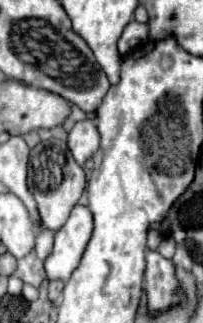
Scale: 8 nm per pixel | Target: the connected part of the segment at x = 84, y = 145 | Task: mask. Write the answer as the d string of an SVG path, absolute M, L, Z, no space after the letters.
M81 120L73 126L67 138L67 146L73 158L83 166L99 148L99 132L93 120Z

